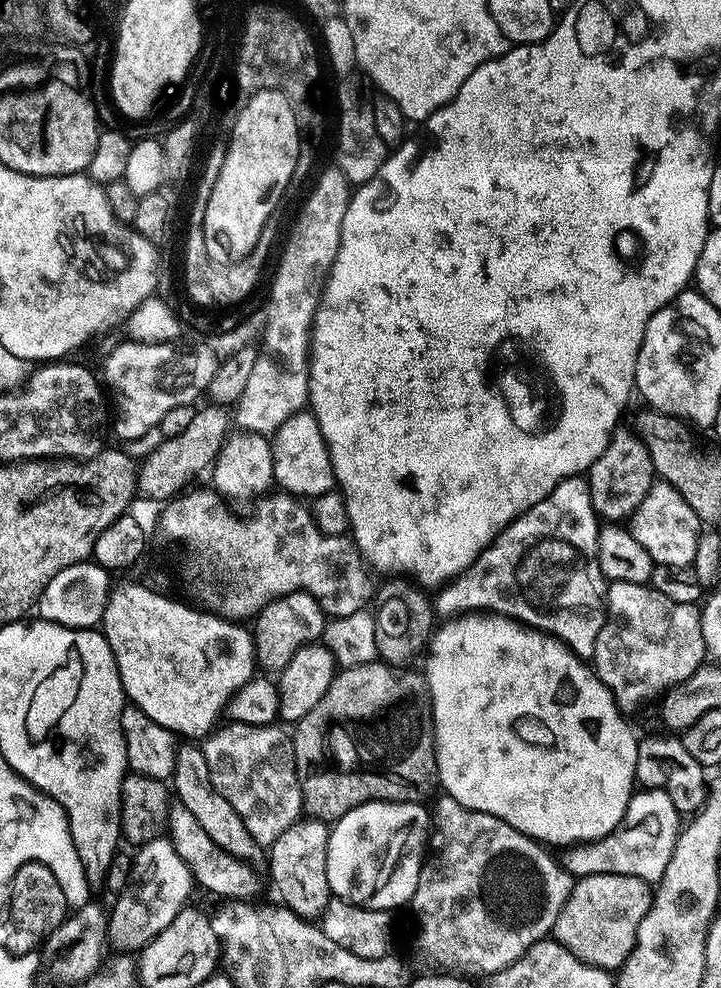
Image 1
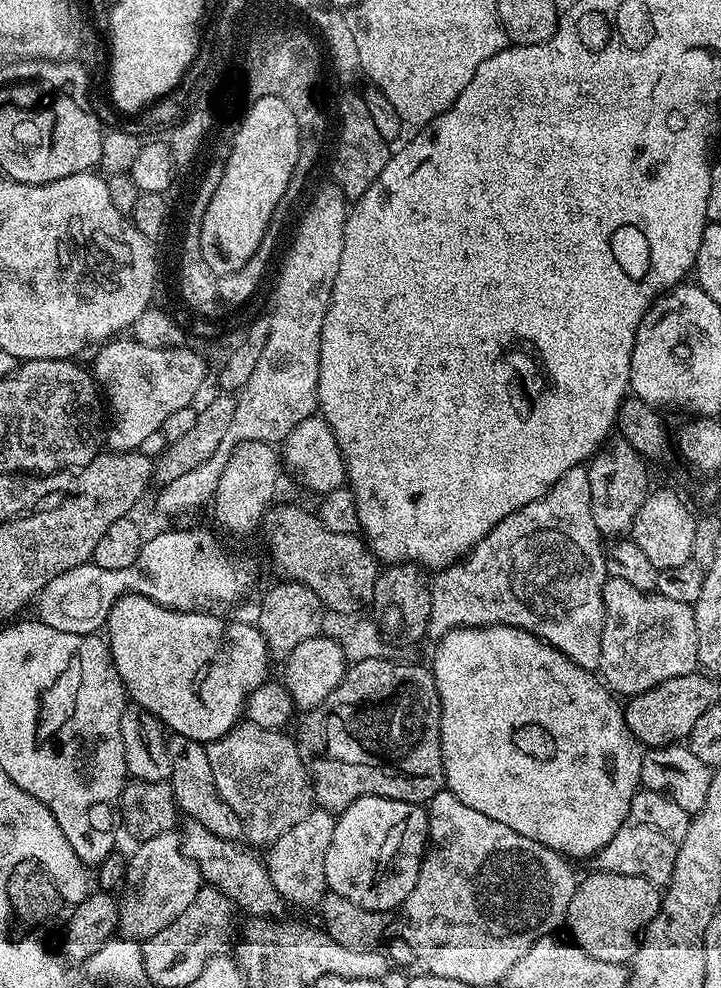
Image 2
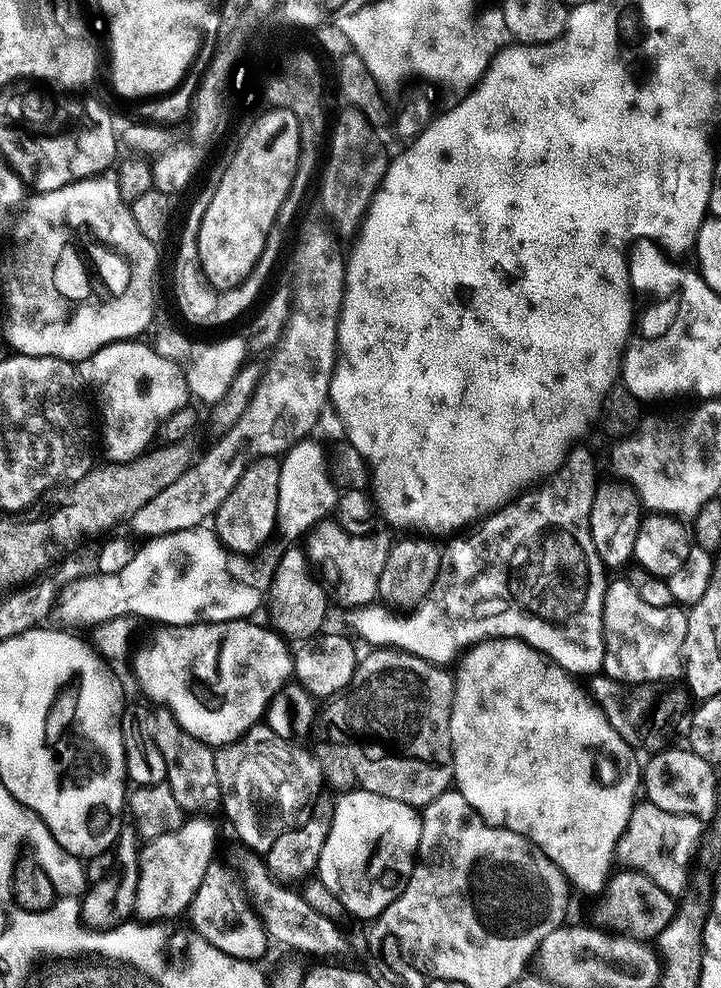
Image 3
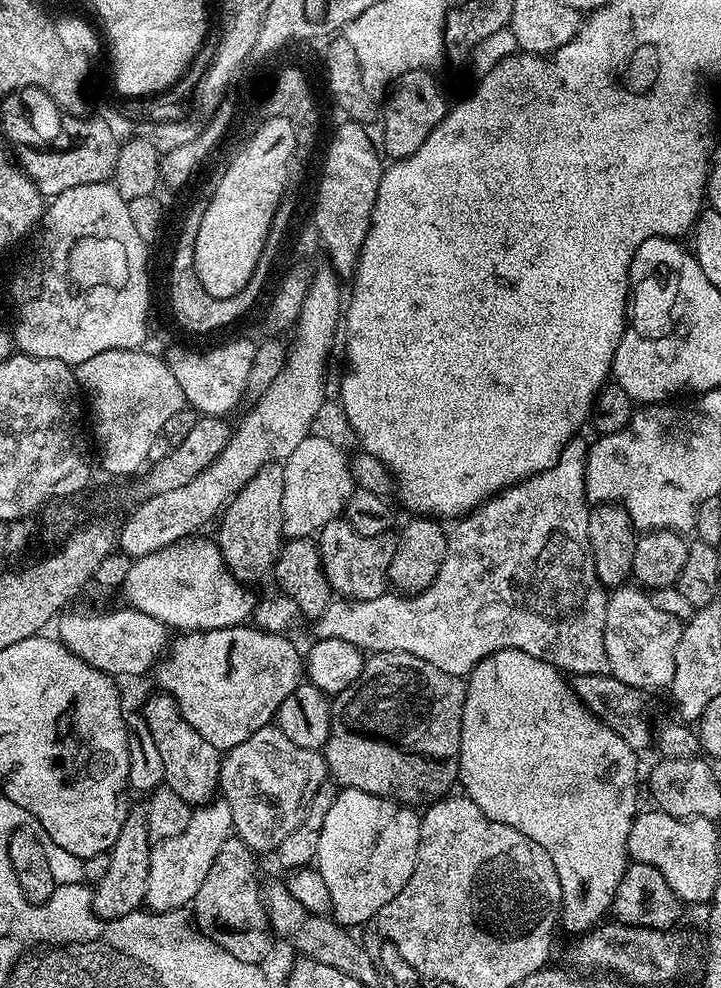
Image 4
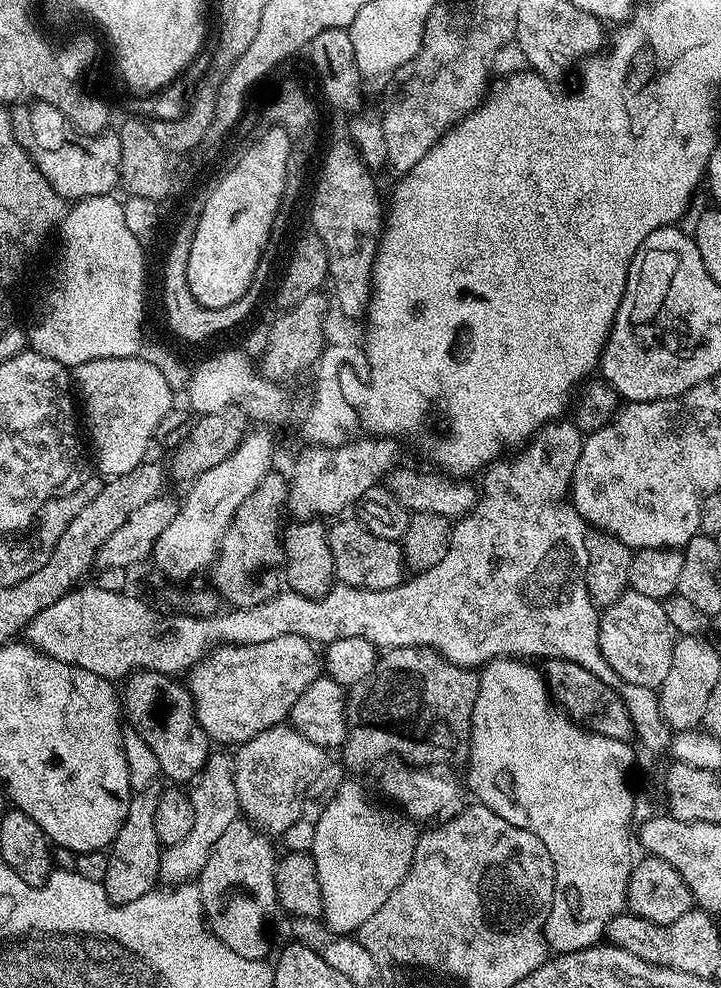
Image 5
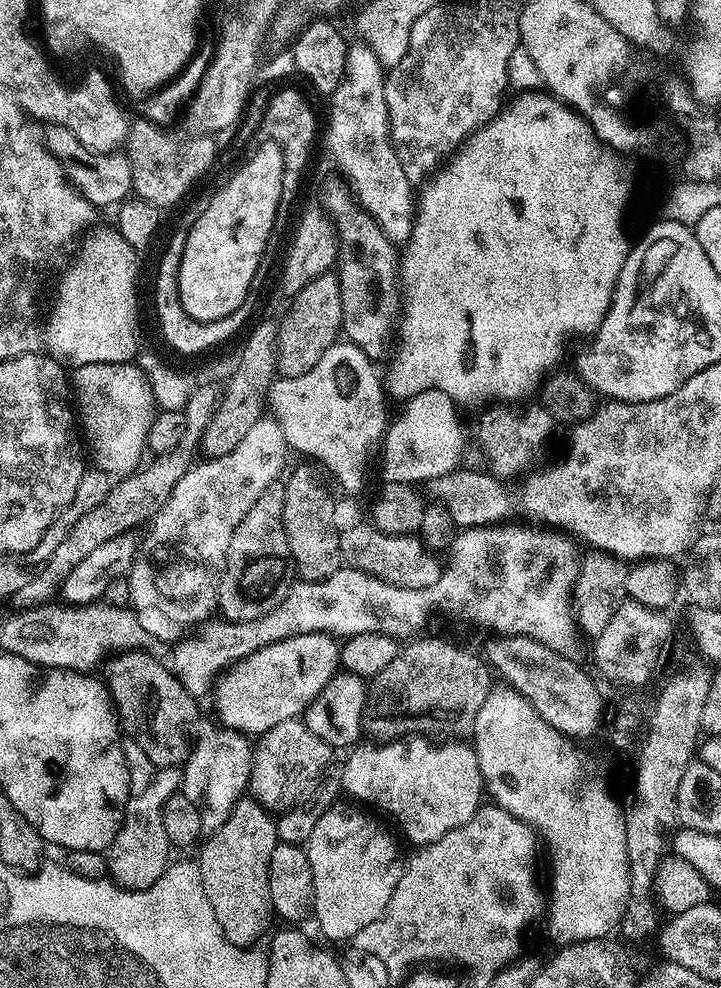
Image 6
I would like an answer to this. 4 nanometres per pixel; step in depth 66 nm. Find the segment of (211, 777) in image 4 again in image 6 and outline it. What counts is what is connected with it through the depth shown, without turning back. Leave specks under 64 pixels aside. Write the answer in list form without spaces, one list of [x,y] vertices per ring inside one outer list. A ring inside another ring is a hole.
[[[147,651],[124,652],[112,662],[106,683],[116,705],[123,735],[146,750],[156,769],[180,768],[192,750],[197,697],[191,696],[186,686],[182,686],[182,682],[178,682],[178,678],[174,678],[174,674],[170,674],[159,659],[156,657],[155,660]]]

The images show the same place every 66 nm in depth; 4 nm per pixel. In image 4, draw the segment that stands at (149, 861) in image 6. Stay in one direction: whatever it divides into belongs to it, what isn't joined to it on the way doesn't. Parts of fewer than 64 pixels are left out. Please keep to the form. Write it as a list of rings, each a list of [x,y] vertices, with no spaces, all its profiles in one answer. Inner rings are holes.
[[[129,811],[128,817],[122,822],[122,830],[118,830],[118,838],[110,850],[110,870],[106,873],[106,878],[102,878],[102,882],[94,885],[92,911],[100,919],[117,920],[120,916],[137,911],[144,904],[149,851],[148,827],[143,811]]]

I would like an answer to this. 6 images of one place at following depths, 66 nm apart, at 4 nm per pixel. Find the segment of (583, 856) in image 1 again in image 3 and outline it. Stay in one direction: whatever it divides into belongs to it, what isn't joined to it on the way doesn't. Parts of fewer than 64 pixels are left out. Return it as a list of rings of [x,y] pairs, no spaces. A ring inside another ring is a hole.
[[[640,802],[633,807],[626,830],[622,830],[618,838],[615,859],[619,863],[621,860],[625,869],[646,874],[646,878],[662,886],[666,894],[680,898],[685,895],[684,887],[688,884],[688,863],[692,856],[694,860],[697,855],[701,840],[702,822],[698,818],[674,814],[670,810],[660,810],[658,806]]]

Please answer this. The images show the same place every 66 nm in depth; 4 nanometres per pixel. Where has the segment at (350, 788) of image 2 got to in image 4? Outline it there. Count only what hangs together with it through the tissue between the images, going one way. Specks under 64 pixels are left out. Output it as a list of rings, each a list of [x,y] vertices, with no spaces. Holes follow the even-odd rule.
[[[329,736],[322,755],[329,775],[337,785],[354,787],[374,796],[390,797],[404,804],[439,799],[452,790],[452,784],[455,785],[459,777],[452,764],[444,764],[444,768],[440,768],[440,764],[424,764],[424,760],[416,760],[416,756],[400,756],[400,752],[384,748],[384,744],[356,740],[356,736],[340,736],[340,740]]]

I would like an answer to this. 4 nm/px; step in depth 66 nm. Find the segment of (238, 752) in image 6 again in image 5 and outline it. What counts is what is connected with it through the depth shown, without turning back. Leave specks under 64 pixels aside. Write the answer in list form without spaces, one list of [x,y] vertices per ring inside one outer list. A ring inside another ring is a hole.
[[[216,751],[209,755],[204,771],[196,777],[190,788],[194,827],[190,829],[190,834],[186,834],[186,838],[182,838],[182,842],[169,844],[160,853],[160,880],[166,882],[165,885],[175,886],[181,882],[195,881],[206,866],[206,858],[210,858],[210,850],[214,850],[214,842],[218,842],[226,826],[230,826],[230,822],[241,815],[233,757],[224,753],[227,751]]]

